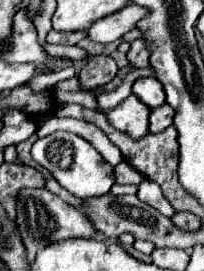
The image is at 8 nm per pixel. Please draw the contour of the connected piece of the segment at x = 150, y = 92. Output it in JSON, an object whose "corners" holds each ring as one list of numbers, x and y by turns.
{"corners":[[139,77,133,83,133,93,151,109,165,103,165,91,161,89,161,83,157,83,157,79,153,77]]}

